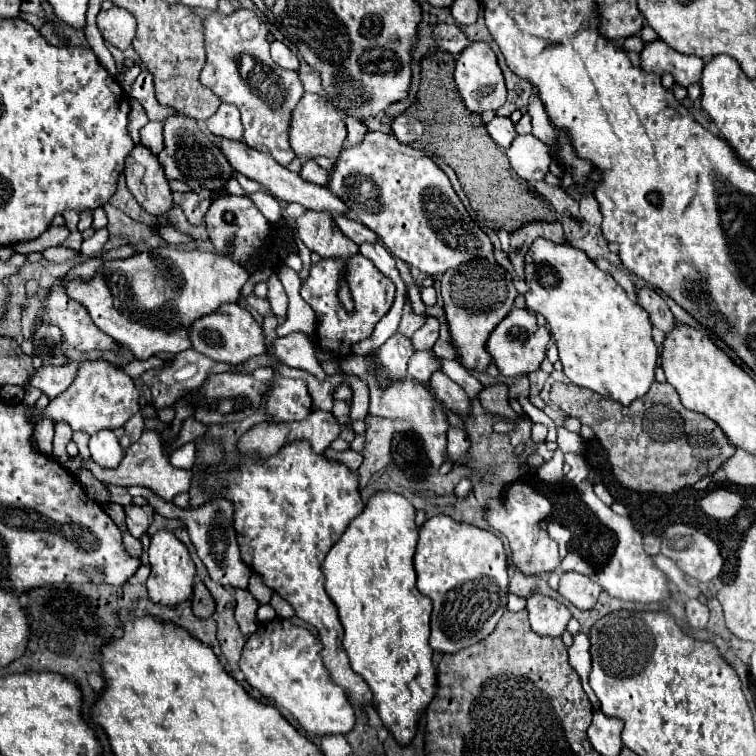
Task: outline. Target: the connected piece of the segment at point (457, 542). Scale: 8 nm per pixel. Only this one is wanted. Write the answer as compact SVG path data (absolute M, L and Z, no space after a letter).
M446 515L432 517L420 529L414 567L418 591L434 603L430 621L430 647L434 651L458 653L494 631L506 611L508 597L508 563L500 537Z

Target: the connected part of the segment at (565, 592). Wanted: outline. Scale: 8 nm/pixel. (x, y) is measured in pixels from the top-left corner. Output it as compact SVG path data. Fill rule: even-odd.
M574 571L564 573L560 579L560 585L558 585L558 593L578 609L594 607L600 591L602 591L602 587L598 583L594 583L590 577L574 573Z

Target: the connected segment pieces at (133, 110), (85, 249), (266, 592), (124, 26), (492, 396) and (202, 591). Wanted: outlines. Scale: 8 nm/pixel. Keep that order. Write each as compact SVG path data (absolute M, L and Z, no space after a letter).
M130 98L130 113L129 113L129 121L128 121L128 131L130 131L130 135L132 135L132 139L134 139L134 143L138 145L140 141L140 129L148 123L148 117L142 106L135 106L135 100Z
M106 227L98 229L90 239L86 239L86 241L82 243L82 253L84 253L84 255L90 255L90 257L94 257L96 253L100 253L100 251L102 251L102 247L104 247L106 239L108 239L108 229L106 229Z
M252 575L250 579L250 593L258 599L258 603L270 603L272 599L272 591L262 583L262 579L258 579L258 575Z
M122 7L100 11L96 17L96 25L102 37L122 51L126 51L132 45L132 39L136 35L136 19L130 11Z
M492 383L492 385L486 385L480 395L478 395L478 401L482 403L482 407L490 413L496 413L496 415L502 415L506 419L512 419L516 421L518 415L512 411L512 407L508 405L508 385L506 383Z
M198 581L194 585L194 599L192 599L192 611L196 617L200 619L208 619L214 615L216 611L216 605L214 605L214 599L210 595L210 591L206 589L206 585L202 581Z

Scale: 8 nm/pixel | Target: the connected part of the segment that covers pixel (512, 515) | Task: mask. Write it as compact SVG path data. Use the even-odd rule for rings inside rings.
M516 481L508 487L506 499L490 499L486 503L486 515L484 519L490 523L492 529L500 531L508 537L510 549L512 549L512 561L514 565L526 573L526 575L538 575L538 573L550 573L560 567L560 555L558 555L558 543L550 539L550 535L540 527L540 523L552 513L552 503L548 497L544 497L538 489L524 481Z

